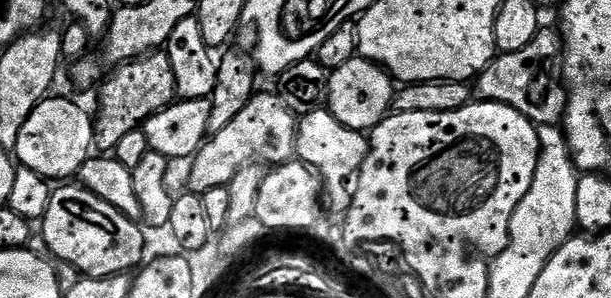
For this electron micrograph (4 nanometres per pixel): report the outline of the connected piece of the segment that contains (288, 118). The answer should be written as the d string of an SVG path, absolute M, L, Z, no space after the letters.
M257 92L237 117L222 131L211 134L195 157L191 158L192 170L188 173L187 188L203 195L214 187L227 187L238 171L248 168L253 162L268 167L285 165L296 157L297 114L291 113L275 92Z

